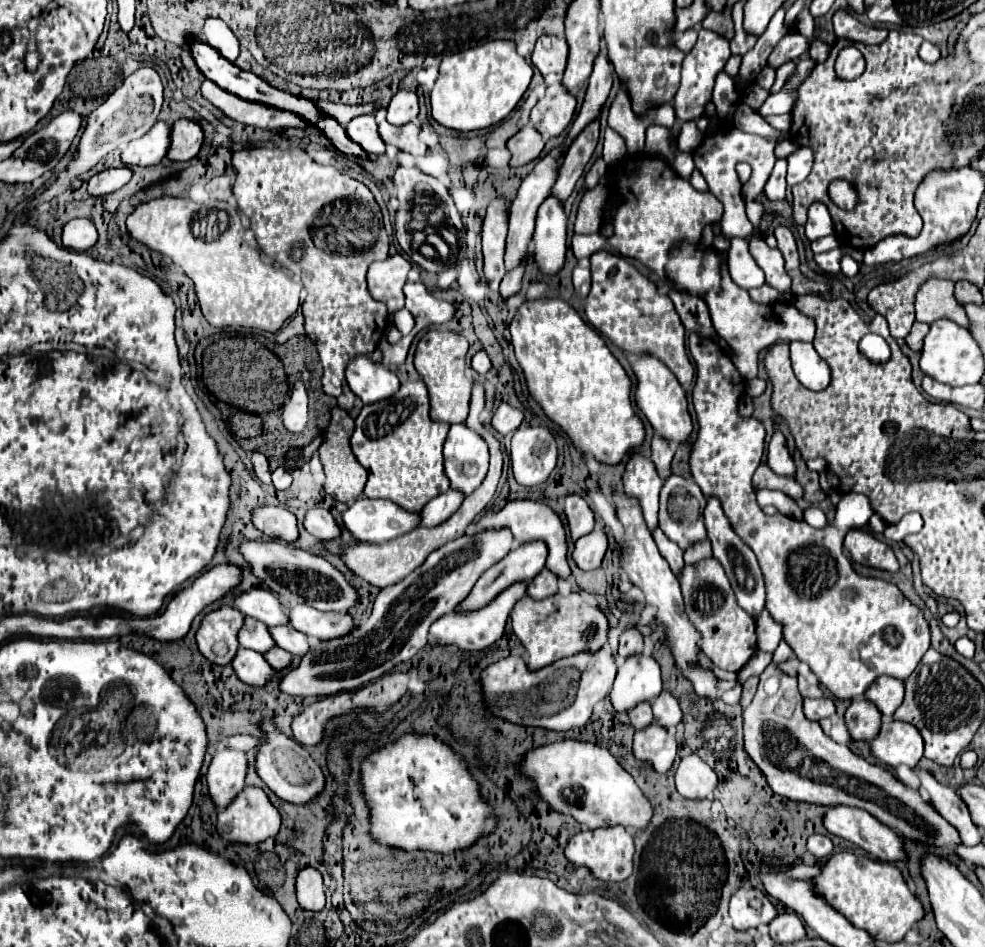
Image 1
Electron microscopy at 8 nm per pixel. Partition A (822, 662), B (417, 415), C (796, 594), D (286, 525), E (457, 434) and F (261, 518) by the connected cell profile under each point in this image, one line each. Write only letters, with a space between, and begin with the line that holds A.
A C
B
D F
E

